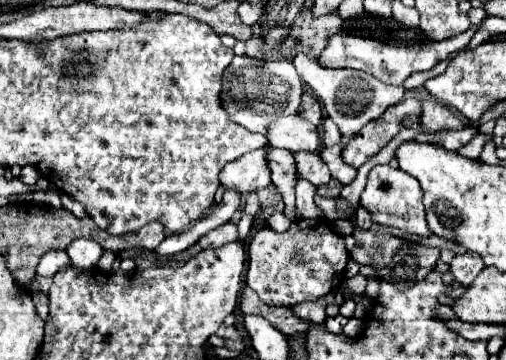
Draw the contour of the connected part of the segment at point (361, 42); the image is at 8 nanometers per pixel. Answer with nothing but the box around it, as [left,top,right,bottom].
[320,24,480,84]

